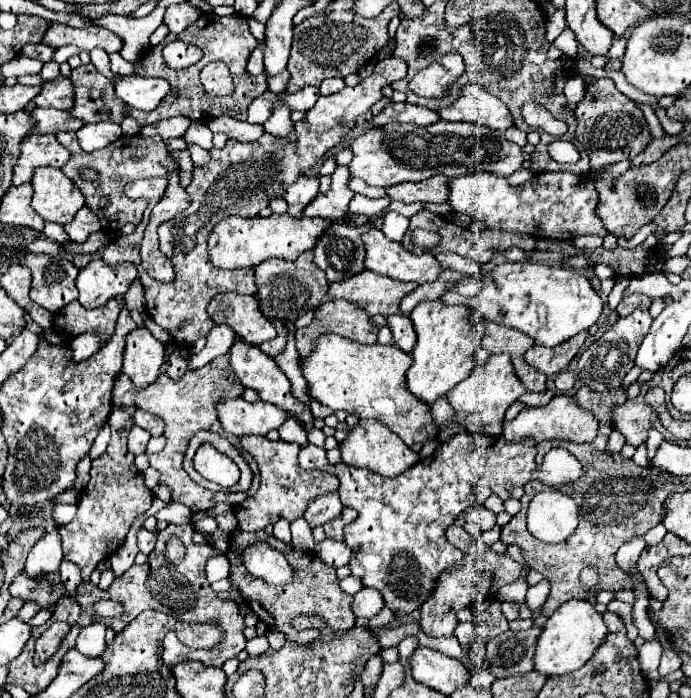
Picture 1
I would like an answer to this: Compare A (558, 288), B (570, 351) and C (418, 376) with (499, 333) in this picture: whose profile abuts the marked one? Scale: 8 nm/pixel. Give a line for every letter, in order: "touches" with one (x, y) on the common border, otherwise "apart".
A: touches (508, 326)
B: touches (527, 362)
C: touches (479, 323)

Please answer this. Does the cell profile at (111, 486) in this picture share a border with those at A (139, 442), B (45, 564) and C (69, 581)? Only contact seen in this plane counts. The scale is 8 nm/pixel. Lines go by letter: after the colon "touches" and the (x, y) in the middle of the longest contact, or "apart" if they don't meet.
A: touches (126, 441)
B: touches (60, 542)
C: touches (76, 565)

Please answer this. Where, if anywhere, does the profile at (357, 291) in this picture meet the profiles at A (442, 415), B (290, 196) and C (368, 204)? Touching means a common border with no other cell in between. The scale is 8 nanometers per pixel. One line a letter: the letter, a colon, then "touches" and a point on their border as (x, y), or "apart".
A: apart
B: apart
C: apart

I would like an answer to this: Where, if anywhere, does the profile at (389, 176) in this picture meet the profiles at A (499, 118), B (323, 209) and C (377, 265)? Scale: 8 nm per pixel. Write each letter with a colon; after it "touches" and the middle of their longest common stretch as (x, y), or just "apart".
A: touches (473, 123)
B: touches (349, 171)
C: apart

